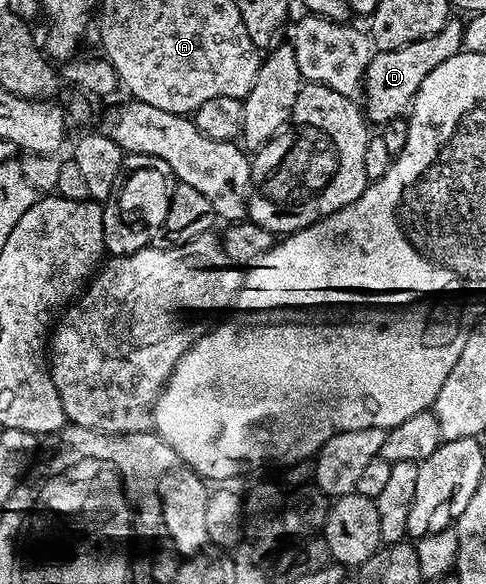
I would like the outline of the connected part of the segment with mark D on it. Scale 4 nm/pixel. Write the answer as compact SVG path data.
M451 18L434 36L412 42L408 46L400 46L387 52L375 51L368 62L364 81L364 115L371 125L383 126L398 117L409 113L414 95L420 90L420 82L440 66L440 62L448 62L456 53L463 51L463 21Z

